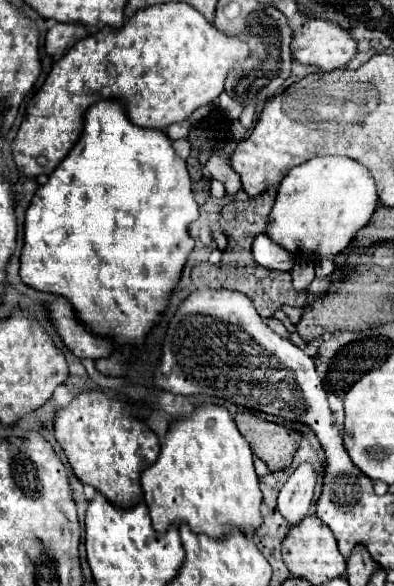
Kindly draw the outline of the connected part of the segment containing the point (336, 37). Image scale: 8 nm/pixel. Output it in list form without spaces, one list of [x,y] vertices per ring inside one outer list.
[[[309,19],[293,33],[293,57],[305,65],[317,65],[321,71],[345,67],[357,55],[357,41],[349,29],[333,21]]]

